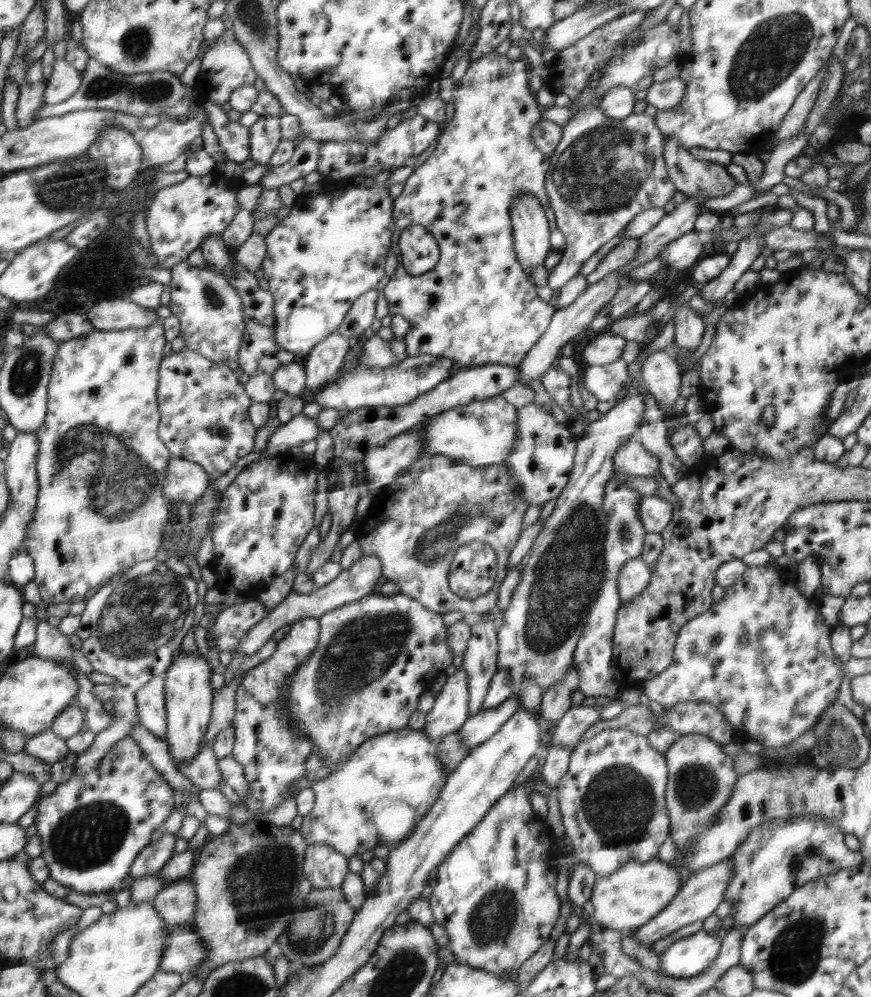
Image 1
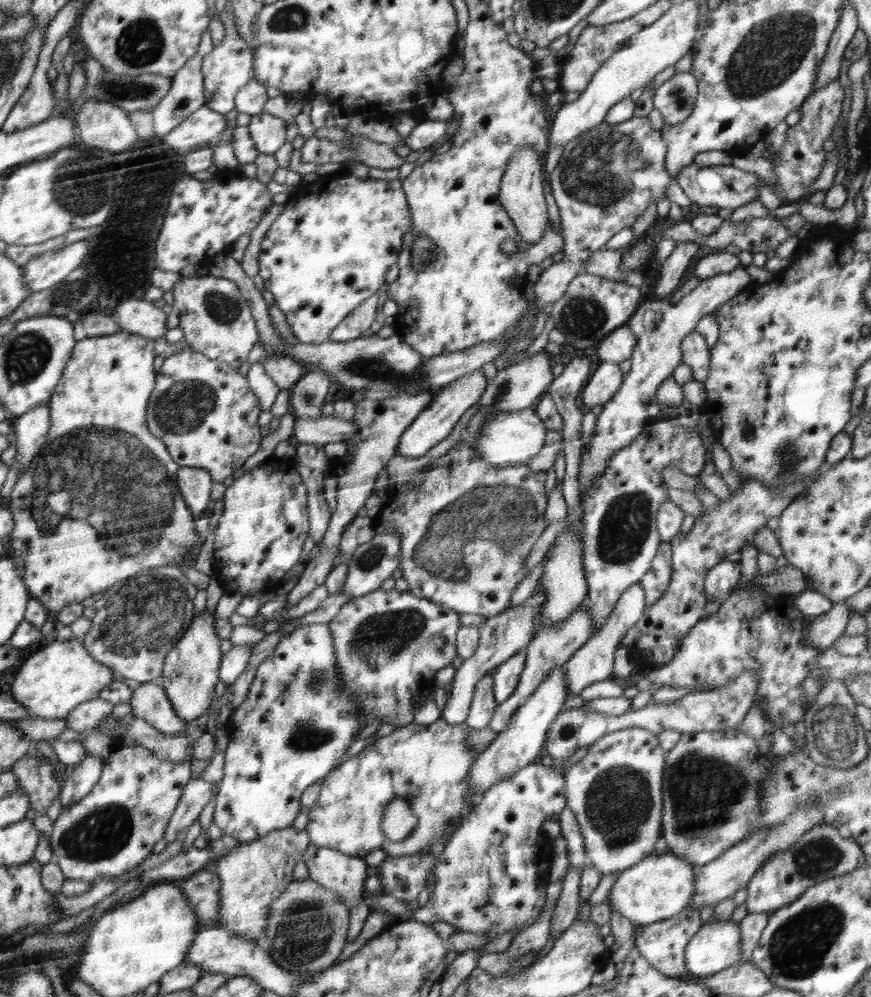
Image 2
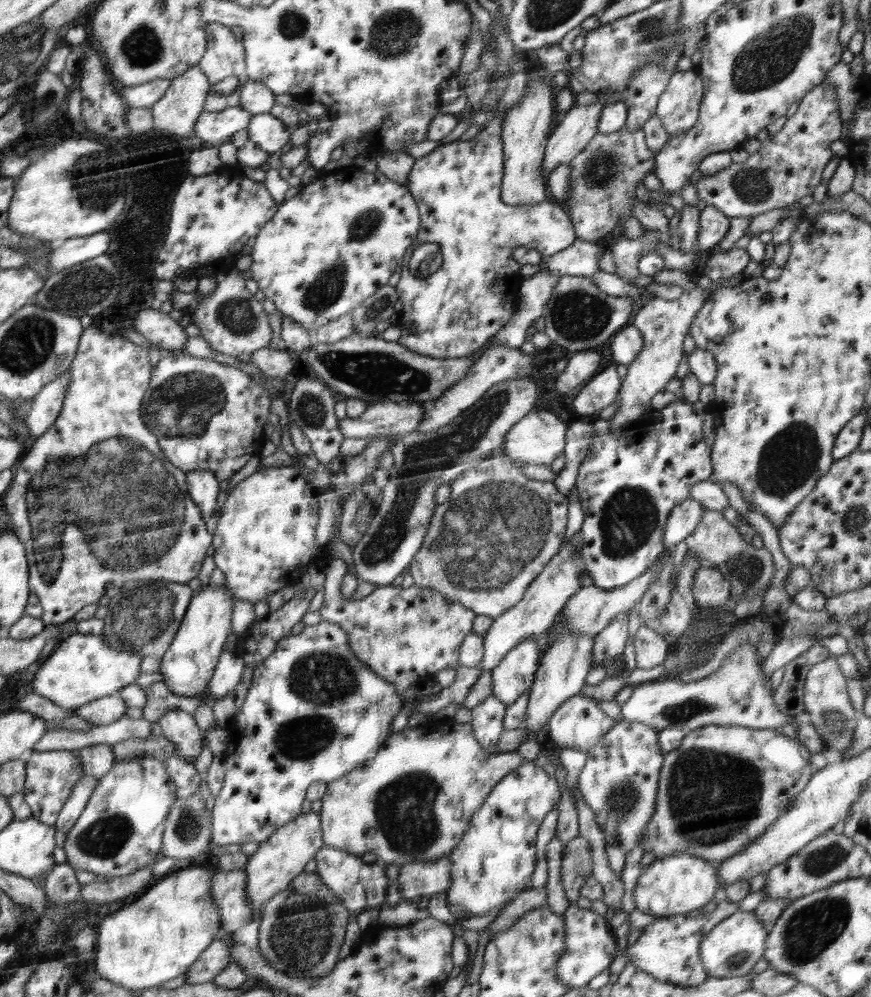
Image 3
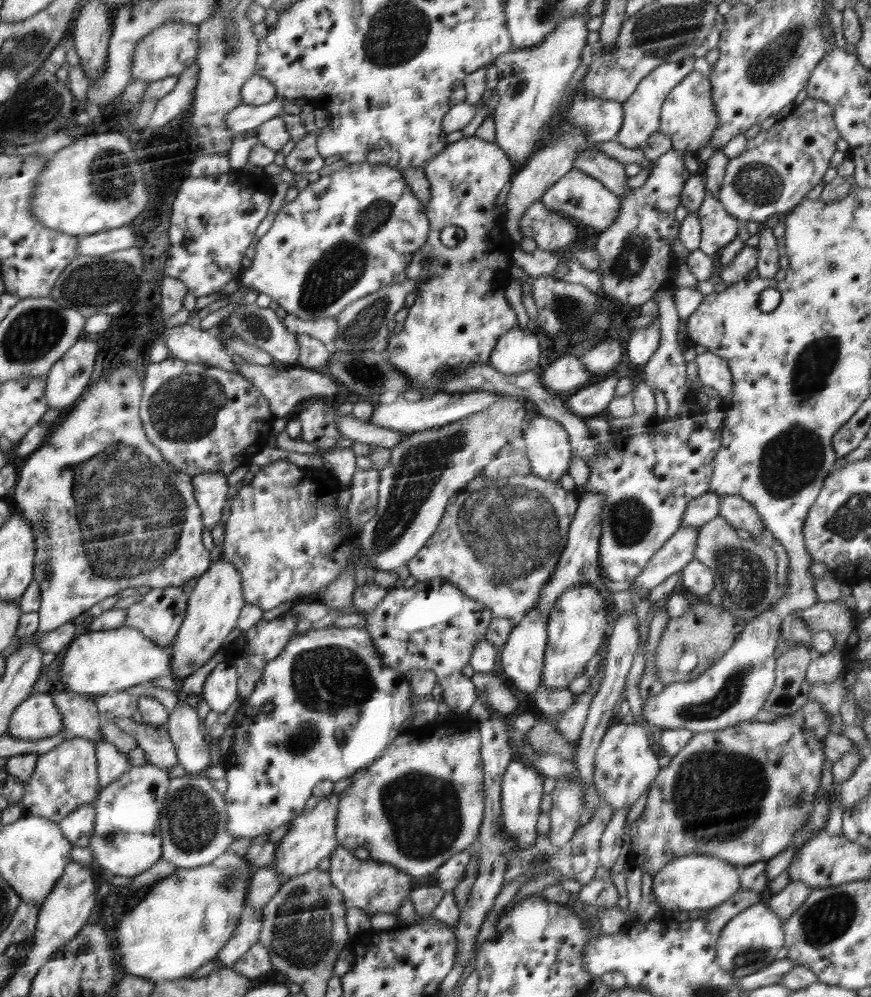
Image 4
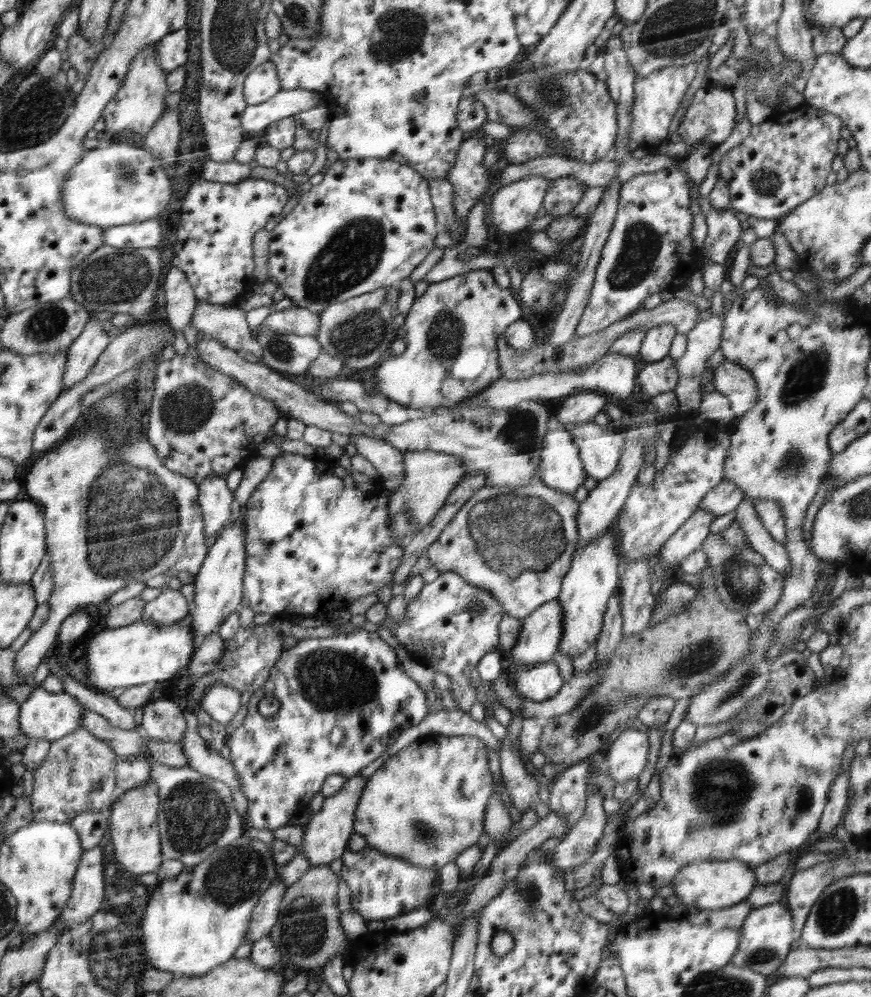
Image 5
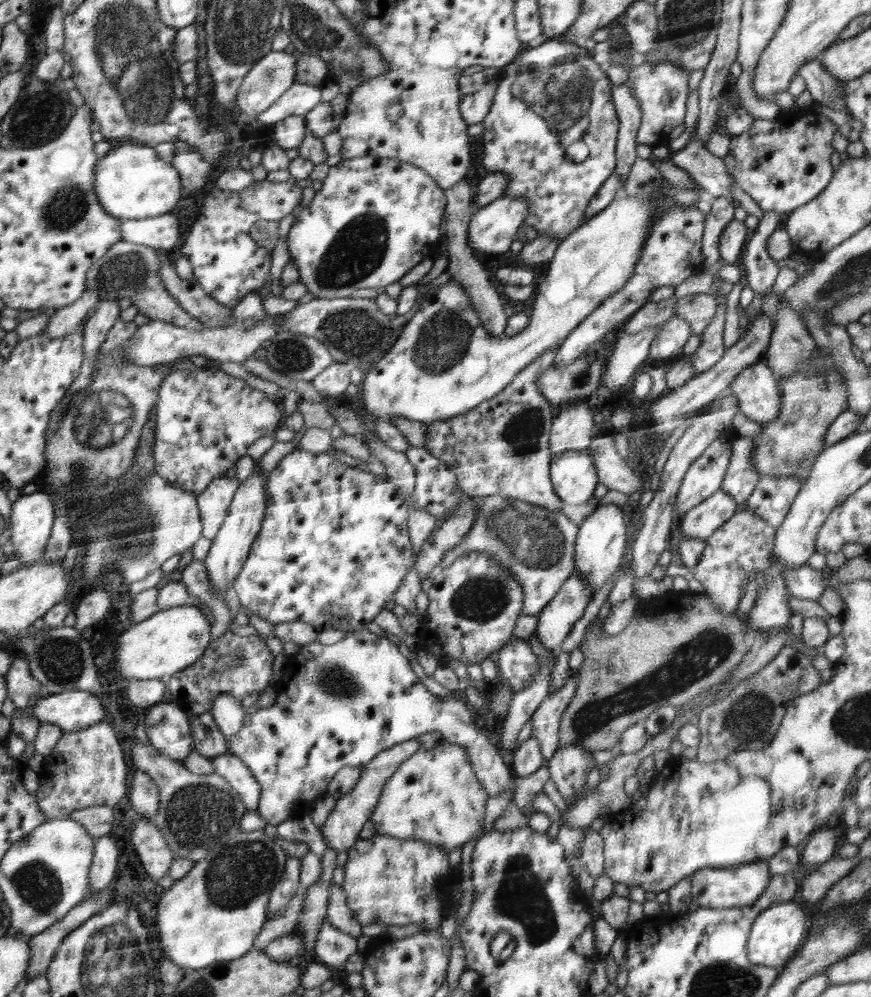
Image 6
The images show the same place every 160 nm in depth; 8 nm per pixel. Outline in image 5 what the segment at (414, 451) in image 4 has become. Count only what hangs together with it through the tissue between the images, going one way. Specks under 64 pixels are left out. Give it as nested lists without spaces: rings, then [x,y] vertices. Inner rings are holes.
[[[420,450],[420,452],[408,452],[404,454],[404,482],[400,488],[391,494],[389,506],[389,518],[393,521],[393,534],[404,543],[410,542],[415,532],[415,526],[421,531],[424,526],[436,516],[436,512],[444,506],[444,500],[452,488],[466,478],[466,468],[462,466],[460,458],[454,458],[450,454],[434,452],[432,450]],[[410,518],[415,520],[415,526],[410,523]]]

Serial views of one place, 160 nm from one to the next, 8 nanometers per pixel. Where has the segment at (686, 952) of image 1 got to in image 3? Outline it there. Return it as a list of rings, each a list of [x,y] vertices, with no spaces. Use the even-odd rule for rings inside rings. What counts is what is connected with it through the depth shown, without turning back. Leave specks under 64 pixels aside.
[[[737,911],[726,920],[722,920],[702,940],[699,957],[702,959],[706,973],[715,978],[730,978],[750,974],[756,963],[764,958],[768,934],[770,931],[756,919],[754,912]]]

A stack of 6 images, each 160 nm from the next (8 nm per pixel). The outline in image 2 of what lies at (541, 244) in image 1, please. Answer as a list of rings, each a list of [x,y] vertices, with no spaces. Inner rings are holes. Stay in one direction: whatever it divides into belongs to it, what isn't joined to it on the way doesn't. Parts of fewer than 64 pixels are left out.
[[[523,146],[510,159],[506,172],[501,180],[500,199],[507,215],[514,223],[518,235],[526,244],[538,244],[544,233],[544,227],[549,223],[547,201],[543,187],[542,156],[533,146]]]

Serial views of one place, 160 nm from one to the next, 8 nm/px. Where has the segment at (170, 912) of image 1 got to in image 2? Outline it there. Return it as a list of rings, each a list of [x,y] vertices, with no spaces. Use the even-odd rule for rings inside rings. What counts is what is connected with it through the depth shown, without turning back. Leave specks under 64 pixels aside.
[[[213,869],[194,871],[187,879],[178,880],[180,887],[188,894],[190,903],[197,908],[201,926],[209,928],[218,926],[218,912],[220,912],[220,879]]]

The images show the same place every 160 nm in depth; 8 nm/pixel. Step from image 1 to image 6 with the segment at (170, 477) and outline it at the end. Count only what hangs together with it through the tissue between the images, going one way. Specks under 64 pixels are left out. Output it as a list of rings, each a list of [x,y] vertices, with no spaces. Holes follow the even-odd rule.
[[[236,477],[217,478],[204,493],[197,496],[206,538],[212,540],[220,532],[237,493],[238,482]]]

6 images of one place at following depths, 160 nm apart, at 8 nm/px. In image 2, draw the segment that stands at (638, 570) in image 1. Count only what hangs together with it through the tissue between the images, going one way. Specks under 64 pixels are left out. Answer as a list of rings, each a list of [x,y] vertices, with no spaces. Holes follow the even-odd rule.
[[[639,582],[630,585],[620,596],[615,607],[612,609],[606,624],[578,649],[563,664],[565,666],[565,681],[567,682],[567,691],[570,696],[576,696],[582,693],[585,686],[593,682],[608,679],[611,677],[612,664],[614,664],[614,652],[619,648],[619,642],[622,636],[627,633],[630,627],[633,627],[642,616],[645,605],[645,592]]]

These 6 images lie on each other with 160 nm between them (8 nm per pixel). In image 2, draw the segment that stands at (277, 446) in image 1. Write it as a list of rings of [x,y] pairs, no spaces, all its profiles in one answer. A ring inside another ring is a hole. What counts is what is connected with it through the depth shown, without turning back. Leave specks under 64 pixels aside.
[[[324,415],[318,420],[295,420],[294,437],[298,443],[318,444],[325,446],[329,442],[346,442],[358,434],[358,425],[354,420],[336,419],[332,415]]]

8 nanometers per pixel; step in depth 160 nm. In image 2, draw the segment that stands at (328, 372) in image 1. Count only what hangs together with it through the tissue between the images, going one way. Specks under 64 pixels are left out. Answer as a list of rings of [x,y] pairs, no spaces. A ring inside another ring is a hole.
[[[316,370],[303,377],[289,390],[289,412],[295,420],[324,418],[322,407],[333,393],[334,385],[327,372]]]

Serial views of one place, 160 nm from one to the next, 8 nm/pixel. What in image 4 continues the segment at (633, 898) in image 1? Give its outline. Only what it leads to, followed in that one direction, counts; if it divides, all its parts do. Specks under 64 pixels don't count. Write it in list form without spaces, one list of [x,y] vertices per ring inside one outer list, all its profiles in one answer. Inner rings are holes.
[[[688,854],[674,858],[652,877],[652,890],[662,910],[710,910],[733,897],[740,888],[740,868],[726,860],[706,854]]]

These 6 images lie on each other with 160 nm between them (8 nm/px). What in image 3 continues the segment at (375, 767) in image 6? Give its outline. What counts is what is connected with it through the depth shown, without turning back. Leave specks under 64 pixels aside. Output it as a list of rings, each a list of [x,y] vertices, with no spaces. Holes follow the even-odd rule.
[[[314,811],[302,813],[288,825],[278,829],[268,840],[259,844],[256,852],[248,857],[248,862],[241,868],[246,875],[246,894],[254,912],[264,911],[265,904],[275,894],[292,884],[293,878],[304,872],[304,866],[325,846],[321,815]]]

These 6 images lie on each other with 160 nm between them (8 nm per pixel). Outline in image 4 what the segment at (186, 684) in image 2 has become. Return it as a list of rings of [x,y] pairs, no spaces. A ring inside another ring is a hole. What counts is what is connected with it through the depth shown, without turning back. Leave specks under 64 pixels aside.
[[[218,553],[214,565],[198,578],[196,586],[190,591],[189,610],[185,614],[185,624],[181,626],[180,632],[177,633],[170,646],[173,653],[171,674],[182,681],[192,676],[198,668],[202,668],[216,654],[224,638],[234,630],[241,608],[247,603],[244,599],[241,572],[230,563],[230,560],[222,559]]]

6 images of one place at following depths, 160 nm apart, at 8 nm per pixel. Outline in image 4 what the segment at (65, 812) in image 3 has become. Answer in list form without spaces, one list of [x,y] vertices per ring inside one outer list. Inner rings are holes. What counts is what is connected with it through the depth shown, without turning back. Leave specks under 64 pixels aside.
[[[82,805],[74,809],[59,824],[69,841],[76,846],[87,847],[91,839],[96,811],[93,805]]]

